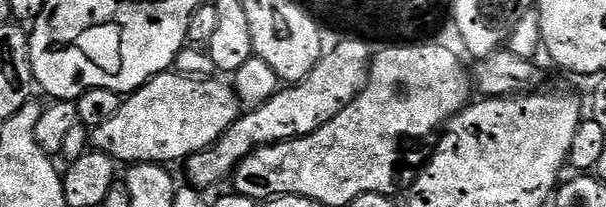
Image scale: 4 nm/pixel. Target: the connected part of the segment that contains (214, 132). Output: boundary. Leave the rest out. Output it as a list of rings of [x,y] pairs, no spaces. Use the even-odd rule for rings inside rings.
[[[164,73],[155,75],[148,83],[130,92],[120,102],[117,114],[102,125],[90,128],[89,143],[94,150],[105,153],[119,165],[137,163],[158,163],[172,165],[185,161],[193,153],[213,145],[237,121],[241,114],[239,96],[230,82],[222,83],[222,78],[193,79],[190,75]]]

